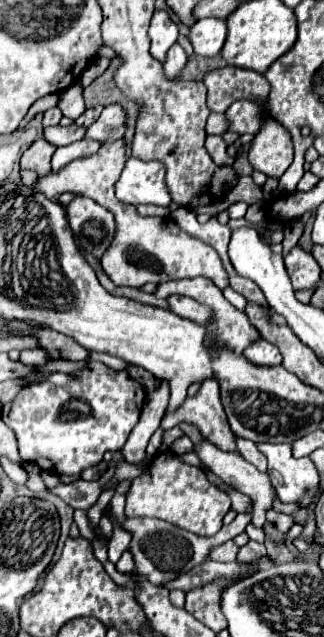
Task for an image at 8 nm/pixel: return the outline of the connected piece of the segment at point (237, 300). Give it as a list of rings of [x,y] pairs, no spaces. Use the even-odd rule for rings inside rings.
[[[226,287],[222,293],[224,293],[224,297],[228,299],[228,303],[234,305],[236,309],[240,309],[240,311],[244,311],[244,305],[248,305],[248,301],[246,301],[240,293],[236,293],[234,289],[230,289],[230,287]]]

